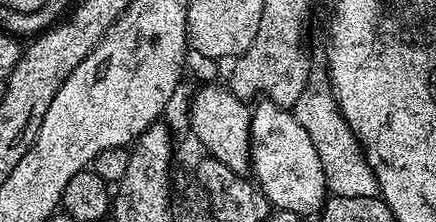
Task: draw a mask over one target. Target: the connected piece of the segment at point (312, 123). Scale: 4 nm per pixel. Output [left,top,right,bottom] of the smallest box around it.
[292,71,378,196]

